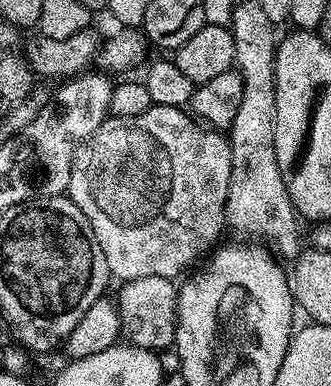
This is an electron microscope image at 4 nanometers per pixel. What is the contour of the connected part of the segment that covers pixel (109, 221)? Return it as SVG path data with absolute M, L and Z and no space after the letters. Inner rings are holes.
M155 104L143 114L110 115L99 130L74 147L67 195L91 222L99 250L107 258L110 277L124 282L156 276L177 278L192 269L218 243L221 231L226 231L227 186L231 186L228 135L198 126L185 108Z

